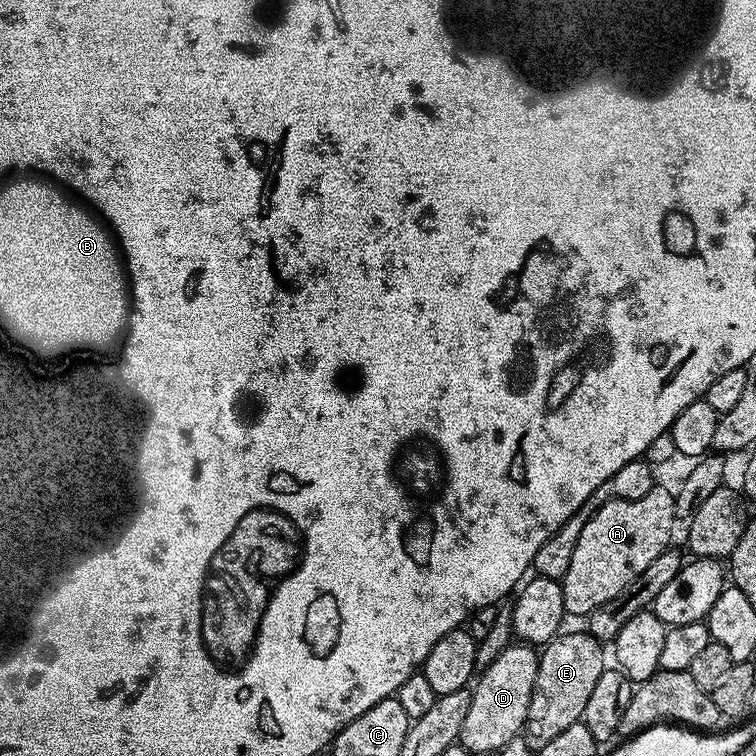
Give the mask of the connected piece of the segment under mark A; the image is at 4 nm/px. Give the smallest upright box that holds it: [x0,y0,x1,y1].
[562,486,678,617]

